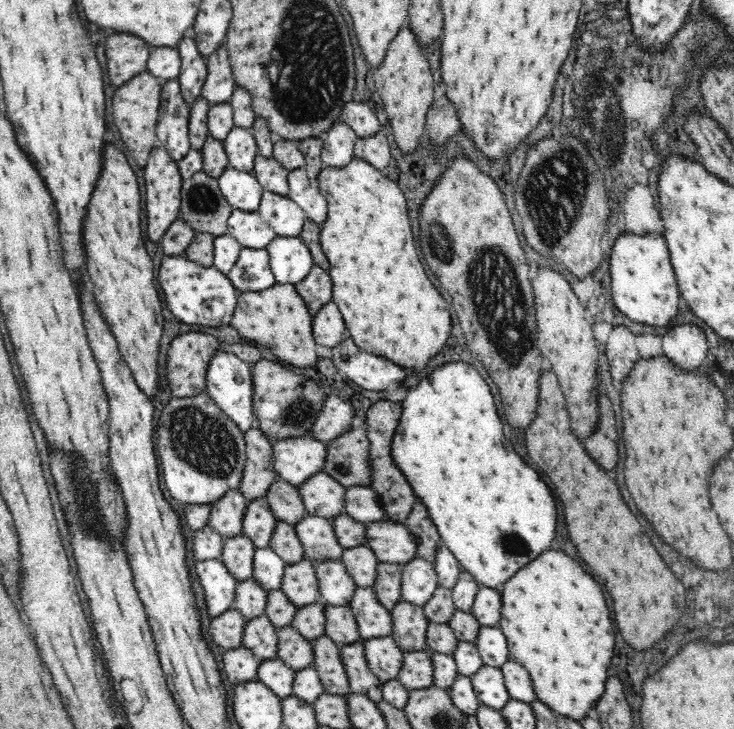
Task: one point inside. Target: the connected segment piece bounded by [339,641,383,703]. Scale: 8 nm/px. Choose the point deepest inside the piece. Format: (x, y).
(362, 680)

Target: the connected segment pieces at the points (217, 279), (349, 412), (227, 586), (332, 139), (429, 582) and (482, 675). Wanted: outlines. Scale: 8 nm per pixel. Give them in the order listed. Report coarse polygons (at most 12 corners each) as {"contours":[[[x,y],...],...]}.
{"contours":[[[164,256],[158,282],[178,320],[228,326],[239,292],[213,265]],[[326,396],[312,426],[323,443],[352,428],[354,407]],[[222,560],[195,561],[207,612],[233,608],[238,580]],[[342,120],[322,137],[324,166],[344,168],[358,137]],[[430,561],[402,565],[402,600],[422,607],[438,586]],[[484,664],[470,678],[482,705],[511,700],[500,668]]]}

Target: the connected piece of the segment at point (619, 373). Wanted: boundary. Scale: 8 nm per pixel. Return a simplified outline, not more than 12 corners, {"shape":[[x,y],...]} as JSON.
{"shape":[[614,326],[606,342],[609,372],[622,380],[640,358],[636,335]]}

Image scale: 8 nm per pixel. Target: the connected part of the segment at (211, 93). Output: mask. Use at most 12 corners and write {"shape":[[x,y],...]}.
{"shape":[[221,44],[206,58],[201,95],[228,103],[237,84]]}

